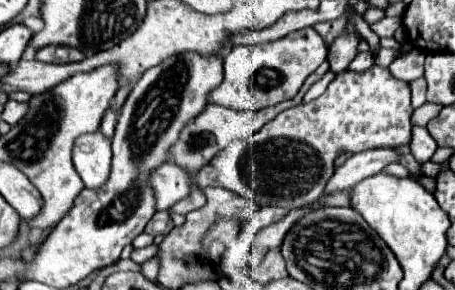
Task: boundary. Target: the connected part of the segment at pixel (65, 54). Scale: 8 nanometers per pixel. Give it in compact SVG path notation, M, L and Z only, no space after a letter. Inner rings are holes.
M46 46L36 52L36 60L57 64L80 62L84 60L84 52L69 46Z

